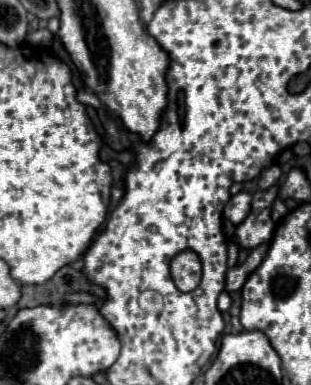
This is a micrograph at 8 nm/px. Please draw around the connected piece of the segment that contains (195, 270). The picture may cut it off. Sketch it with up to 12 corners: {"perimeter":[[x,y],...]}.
{"perimeter":[[191,249],[171,261],[171,277],[181,291],[197,289],[201,261]]}

